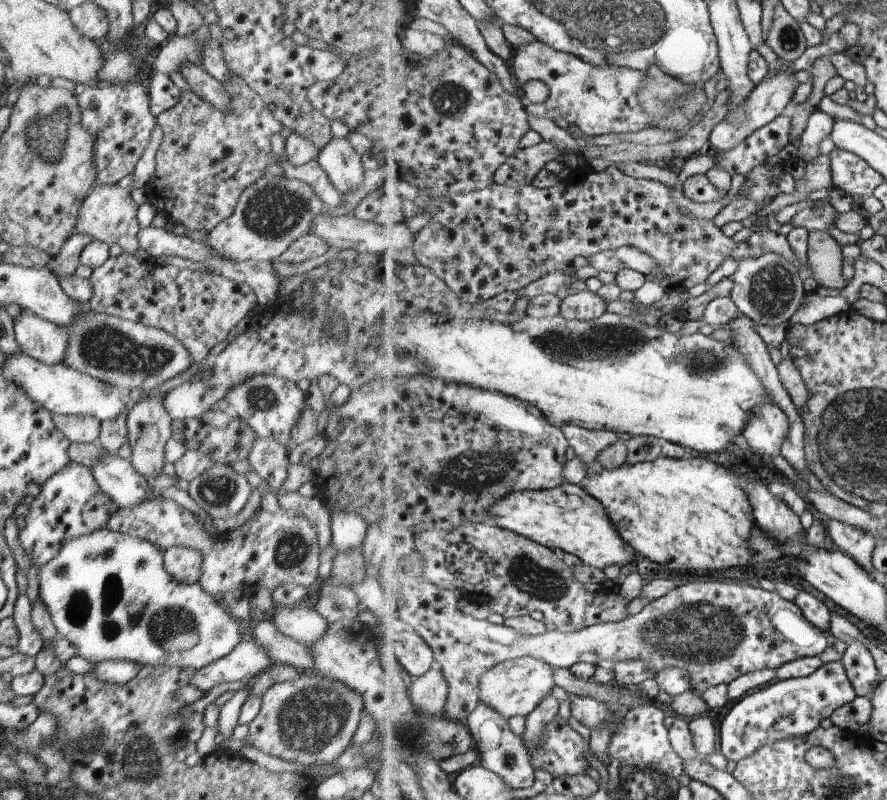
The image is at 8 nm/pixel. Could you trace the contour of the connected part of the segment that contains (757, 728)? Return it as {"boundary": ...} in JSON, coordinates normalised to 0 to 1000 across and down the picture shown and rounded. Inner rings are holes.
{"boundary":[[[949,826],[928,829],[922,840],[912,845],[876,851],[839,869],[812,905],[812,936],[822,950],[831,954],[861,933],[914,918],[930,898],[937,899],[946,884],[961,879],[966,871]]]}

